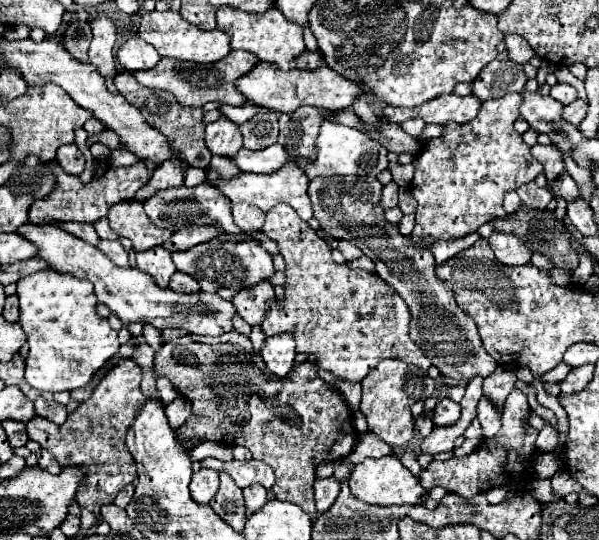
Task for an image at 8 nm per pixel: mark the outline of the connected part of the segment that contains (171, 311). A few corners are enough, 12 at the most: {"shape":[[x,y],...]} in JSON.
{"shape":[[51,224],[17,234],[37,258],[95,286],[125,326],[221,336],[235,306],[215,292],[179,294]]}

